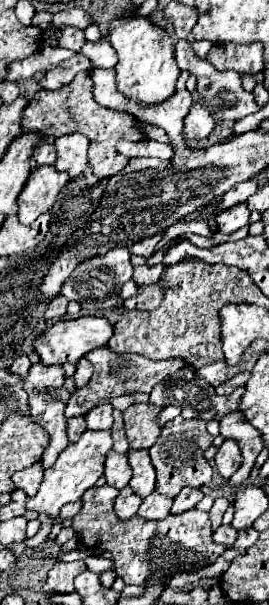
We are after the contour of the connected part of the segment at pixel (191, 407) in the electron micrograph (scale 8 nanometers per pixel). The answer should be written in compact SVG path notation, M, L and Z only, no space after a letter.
M183 366L183 368L179 368L179 372L171 374L171 378L155 384L155 388L149 394L149 402L155 406L179 406L179 408L187 406L187 418L221 420L227 412L231 412L233 408L235 410L239 408L239 400L241 400L243 392L245 392L245 388L239 386L239 388L235 388L235 392L231 392L231 396L219 396L205 378L195 374L195 368Z

